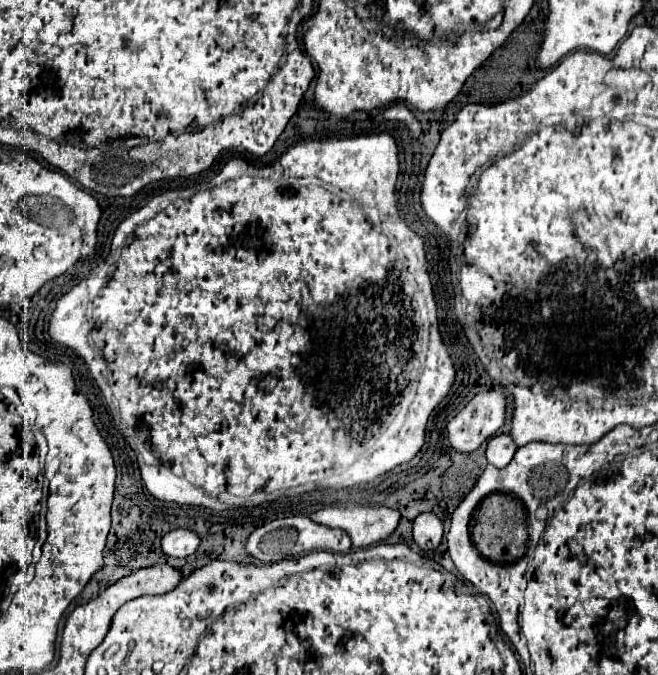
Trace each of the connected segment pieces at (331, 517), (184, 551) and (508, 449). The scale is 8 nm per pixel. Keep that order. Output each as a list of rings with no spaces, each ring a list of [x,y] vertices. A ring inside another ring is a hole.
[[[326,506],[310,514],[310,518],[314,518],[314,522],[318,524],[346,530],[352,538],[352,544],[360,548],[388,538],[400,524],[402,516],[396,508],[386,508],[386,506],[374,506],[374,508],[372,506],[354,506],[354,508]]]
[[[176,528],[170,530],[168,534],[164,534],[162,538],[162,550],[168,556],[176,556],[176,558],[186,558],[190,554],[196,552],[200,544],[200,538],[196,532],[188,530],[188,528]]]
[[[498,434],[494,438],[490,438],[488,448],[486,448],[486,458],[490,464],[494,464],[496,468],[504,468],[512,456],[514,456],[514,442],[508,434]]]

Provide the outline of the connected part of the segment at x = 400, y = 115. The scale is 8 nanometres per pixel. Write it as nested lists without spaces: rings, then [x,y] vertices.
[[[394,104],[394,106],[386,108],[384,118],[386,118],[386,120],[398,120],[398,122],[404,122],[404,124],[408,126],[408,130],[410,130],[412,138],[418,138],[418,136],[420,136],[420,132],[422,132],[422,130],[420,130],[418,120],[414,118],[414,114],[412,114],[406,106],[402,106],[402,104]]]

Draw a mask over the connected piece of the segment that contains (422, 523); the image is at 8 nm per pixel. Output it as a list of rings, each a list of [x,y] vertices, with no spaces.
[[[428,512],[428,514],[420,514],[414,520],[414,542],[422,548],[422,550],[434,550],[438,548],[440,540],[442,540],[442,522],[436,514]]]

